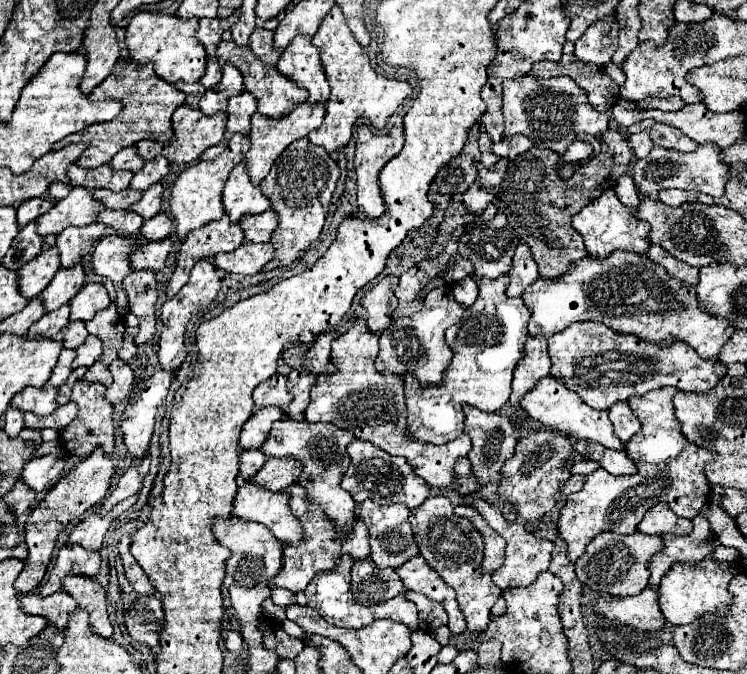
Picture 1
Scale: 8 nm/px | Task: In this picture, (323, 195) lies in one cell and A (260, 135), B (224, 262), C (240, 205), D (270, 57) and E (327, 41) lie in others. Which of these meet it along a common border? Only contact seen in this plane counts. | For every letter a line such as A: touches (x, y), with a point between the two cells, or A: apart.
A: touches (279, 156)
B: touches (275, 252)
C: touches (265, 195)
D: apart
E: touches (318, 145)

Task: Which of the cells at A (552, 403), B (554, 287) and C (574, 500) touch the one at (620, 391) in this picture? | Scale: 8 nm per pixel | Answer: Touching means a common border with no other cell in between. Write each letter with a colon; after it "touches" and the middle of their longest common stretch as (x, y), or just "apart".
A: touches (576, 393)
B: touches (625, 334)
C: touches (654, 389)

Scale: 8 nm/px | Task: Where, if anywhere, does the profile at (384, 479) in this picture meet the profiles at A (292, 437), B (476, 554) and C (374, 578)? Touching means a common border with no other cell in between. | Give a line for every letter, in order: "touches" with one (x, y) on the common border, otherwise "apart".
A: touches (344, 472)
B: touches (420, 504)
C: apart

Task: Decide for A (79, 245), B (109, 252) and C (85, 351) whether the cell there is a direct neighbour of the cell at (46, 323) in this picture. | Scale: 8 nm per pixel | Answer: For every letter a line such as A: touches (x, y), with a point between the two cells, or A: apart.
A: apart
B: apart
C: apart

